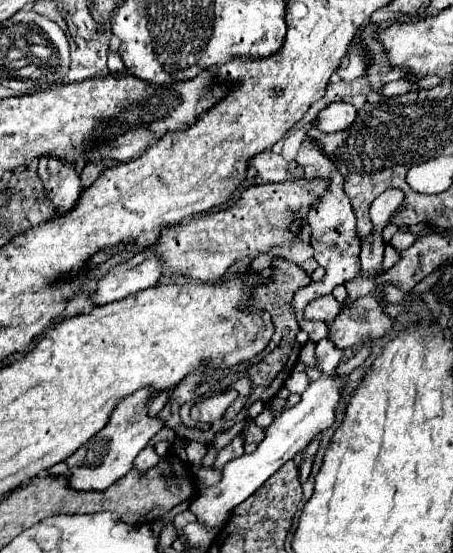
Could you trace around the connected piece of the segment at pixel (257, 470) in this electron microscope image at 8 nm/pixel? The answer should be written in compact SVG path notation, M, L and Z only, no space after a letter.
M320 377L318 381L312 381L308 389L302 393L302 399L290 407L280 411L280 415L274 417L272 425L266 429L266 437L262 443L258 443L254 453L244 453L232 461L228 461L222 469L222 477L216 485L212 487L202 487L190 501L190 511L196 515L196 521L202 523L206 529L216 529L222 527L224 521L228 519L230 511L240 505L244 499L248 499L256 489L260 489L266 479L276 473L286 461L290 461L296 453L306 449L306 445L328 429L334 419L336 419L336 405L340 399L340 387L342 381L338 377Z

